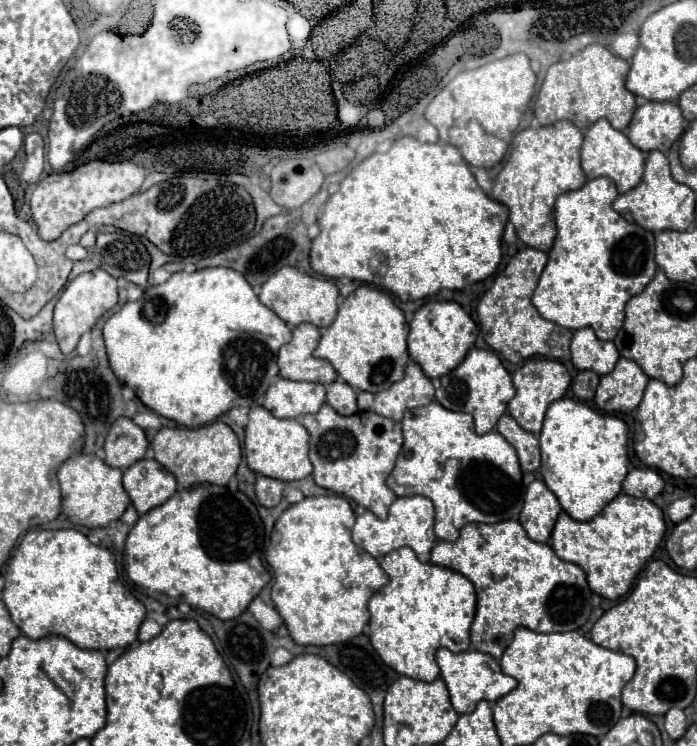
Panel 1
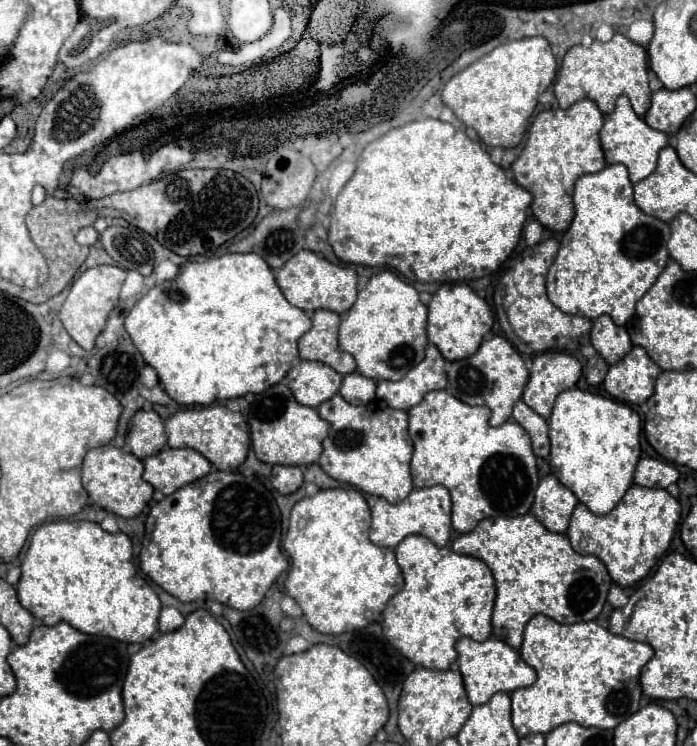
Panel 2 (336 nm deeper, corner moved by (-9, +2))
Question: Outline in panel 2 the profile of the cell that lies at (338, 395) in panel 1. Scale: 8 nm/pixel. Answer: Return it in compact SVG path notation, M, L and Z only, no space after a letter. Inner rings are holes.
M351 372L343 378L339 394L349 404L369 404L371 400L375 400L375 388L377 388L377 382L373 378L367 378L359 372Z

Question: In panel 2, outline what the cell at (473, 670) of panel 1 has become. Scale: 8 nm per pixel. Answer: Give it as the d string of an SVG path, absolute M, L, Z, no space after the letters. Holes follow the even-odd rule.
M459 638L455 648L459 654L457 664L459 664L459 670L461 670L463 680L465 680L465 690L467 690L469 702L473 706L489 702L491 696L497 692L513 692L517 688L531 686L537 678L535 670L521 658L519 650L511 648L503 640L487 638L485 642L475 642L471 638Z

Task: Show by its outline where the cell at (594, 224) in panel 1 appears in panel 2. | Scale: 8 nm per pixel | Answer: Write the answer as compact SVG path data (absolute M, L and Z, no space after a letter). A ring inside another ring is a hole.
M609 164L601 172L581 176L575 182L573 202L575 218L569 230L563 234L559 254L547 274L549 300L567 314L585 316L591 320L599 318L601 314L609 314L617 326L625 326L635 314L637 300L653 286L669 260L669 226L659 218L643 214L641 208L635 204L633 184L623 164Z

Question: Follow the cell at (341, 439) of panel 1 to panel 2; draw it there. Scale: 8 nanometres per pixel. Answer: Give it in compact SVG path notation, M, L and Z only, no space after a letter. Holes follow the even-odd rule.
M335 394L319 406L319 416L331 424L329 438L323 440L323 452L319 456L319 466L331 478L351 484L361 492L381 496L391 504L401 502L413 490L413 442L407 428L407 412L393 410L381 400L353 406Z

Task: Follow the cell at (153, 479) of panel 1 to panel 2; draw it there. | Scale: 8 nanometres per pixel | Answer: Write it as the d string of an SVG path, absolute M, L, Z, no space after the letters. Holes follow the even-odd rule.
M163 448L155 456L145 458L143 464L143 478L165 496L197 478L203 478L211 470L211 462L193 448Z

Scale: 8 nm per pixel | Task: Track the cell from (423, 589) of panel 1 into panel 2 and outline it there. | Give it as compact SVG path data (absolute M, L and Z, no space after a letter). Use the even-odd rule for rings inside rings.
M411 534L395 548L397 564L403 570L405 586L399 594L395 594L385 610L383 610L383 634L391 642L393 648L397 648L405 658L409 658L413 664L431 668L431 670L447 670L455 660L455 642L463 636L483 642L491 634L491 614L495 604L495 580L491 570L485 562L473 556L457 554L449 546L435 546L429 538L421 534Z

